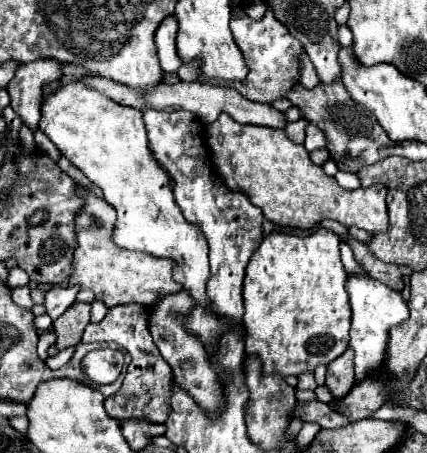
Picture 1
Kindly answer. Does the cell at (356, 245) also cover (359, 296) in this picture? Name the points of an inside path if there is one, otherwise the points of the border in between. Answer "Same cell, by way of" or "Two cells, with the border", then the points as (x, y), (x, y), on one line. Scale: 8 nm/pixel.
Two cells, with the border (366, 274), (370, 275), (372, 278), (375, 278), (376, 280), (379, 280), (380, 282), (382, 282), (382, 284), (388, 286), (388, 288), (401, 292)

